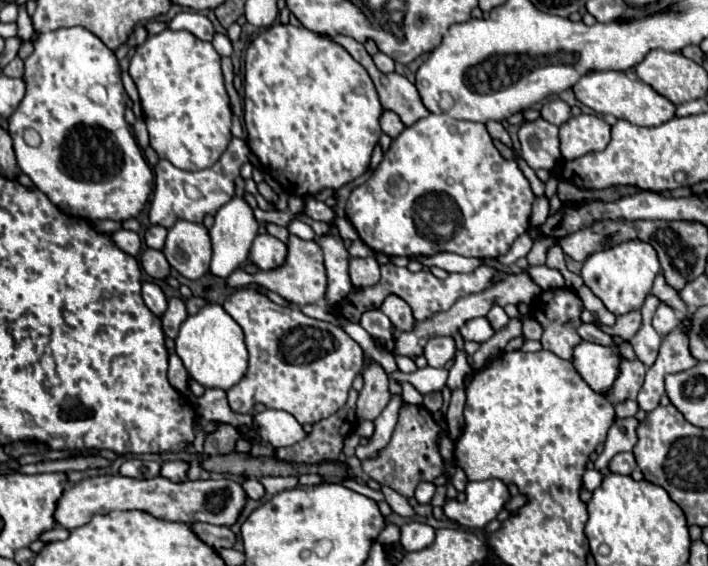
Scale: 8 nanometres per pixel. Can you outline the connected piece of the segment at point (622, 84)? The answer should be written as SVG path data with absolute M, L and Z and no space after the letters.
M609 70L587 74L573 86L573 92L575 98L593 112L613 116L617 120L627 120L637 126L659 126L675 116L675 106L667 98L659 96L651 86L643 84L633 76L627 76L625 72Z

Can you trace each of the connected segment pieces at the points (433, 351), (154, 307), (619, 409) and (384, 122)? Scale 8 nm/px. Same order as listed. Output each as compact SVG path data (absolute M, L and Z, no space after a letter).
M441 336L441 338L433 338L425 344L425 358L429 362L429 366L433 368L443 368L451 358L455 358L455 340L451 336Z
M153 282L143 284L143 300L155 316L163 316L165 308L167 308L167 298L157 284L153 284Z
M625 400L625 402L615 404L617 418L631 418L637 414L637 410L639 410L639 404L635 400Z
M383 112L383 116L381 116L381 128L383 128L383 132L387 134L387 136L391 136L391 138L397 138L401 132L403 132L403 122L399 120L399 116L395 114L395 112Z

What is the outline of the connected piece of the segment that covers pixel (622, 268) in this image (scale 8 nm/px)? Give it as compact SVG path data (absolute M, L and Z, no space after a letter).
M639 240L623 242L615 248L595 252L583 262L583 268L581 268L581 278L585 286L615 316L621 316L631 310L641 310L641 306L645 304L645 298L651 294L651 286L657 274L659 274L659 260L653 246Z

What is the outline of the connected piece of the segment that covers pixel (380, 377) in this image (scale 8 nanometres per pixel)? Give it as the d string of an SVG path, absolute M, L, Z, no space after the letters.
M379 364L367 366L363 378L365 384L357 400L357 416L359 420L375 420L393 398L389 392L389 378Z

